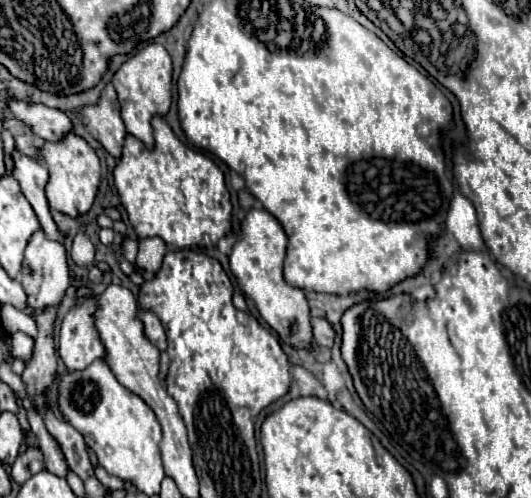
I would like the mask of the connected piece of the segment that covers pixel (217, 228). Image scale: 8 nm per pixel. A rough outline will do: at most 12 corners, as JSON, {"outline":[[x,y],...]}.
{"outline":[[153,116],[115,188],[139,238],[175,248],[231,230],[223,172]]}

